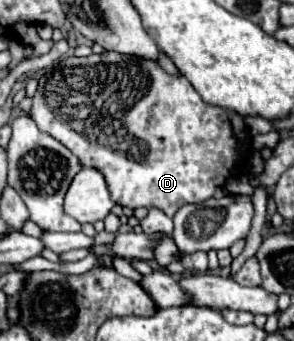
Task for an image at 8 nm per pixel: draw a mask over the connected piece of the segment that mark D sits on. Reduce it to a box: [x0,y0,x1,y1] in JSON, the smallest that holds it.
[30,51,248,217]

